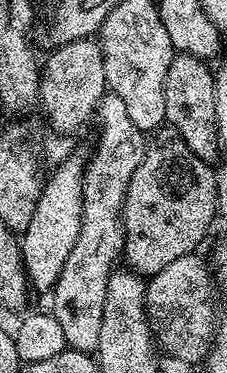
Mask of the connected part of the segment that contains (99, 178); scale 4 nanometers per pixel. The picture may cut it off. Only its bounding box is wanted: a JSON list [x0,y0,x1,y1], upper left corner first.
[49,93,147,352]

